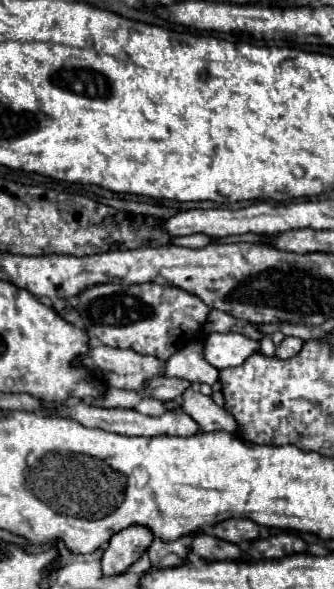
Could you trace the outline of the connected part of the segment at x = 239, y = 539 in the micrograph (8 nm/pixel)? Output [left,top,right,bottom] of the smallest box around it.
[213,520,259,544]

